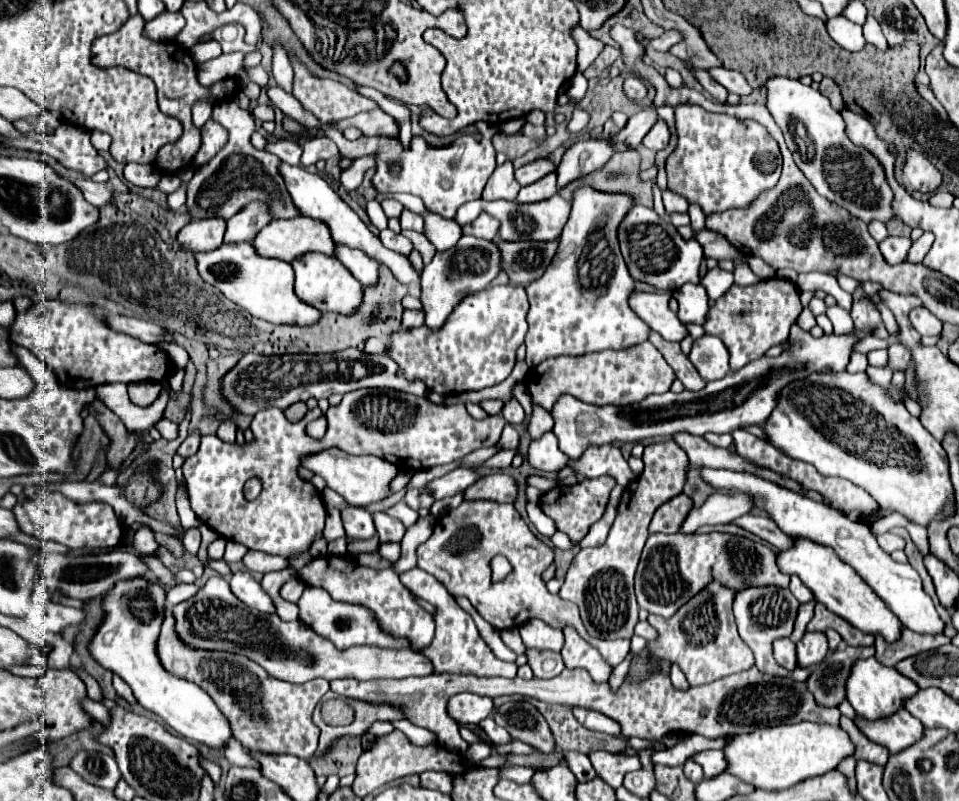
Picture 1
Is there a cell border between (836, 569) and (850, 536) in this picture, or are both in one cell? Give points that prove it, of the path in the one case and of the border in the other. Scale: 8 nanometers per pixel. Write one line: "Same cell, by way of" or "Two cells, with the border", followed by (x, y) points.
Two cells, with the border (818, 543), (822, 546), (832, 547), (838, 558), (848, 564), (848, 566), (851, 566), (856, 571), (856, 574), (860, 575), (862, 580)

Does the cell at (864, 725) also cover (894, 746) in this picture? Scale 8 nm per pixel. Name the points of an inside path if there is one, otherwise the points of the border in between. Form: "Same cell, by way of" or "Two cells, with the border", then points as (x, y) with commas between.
Same cell, by way of (883, 730)

